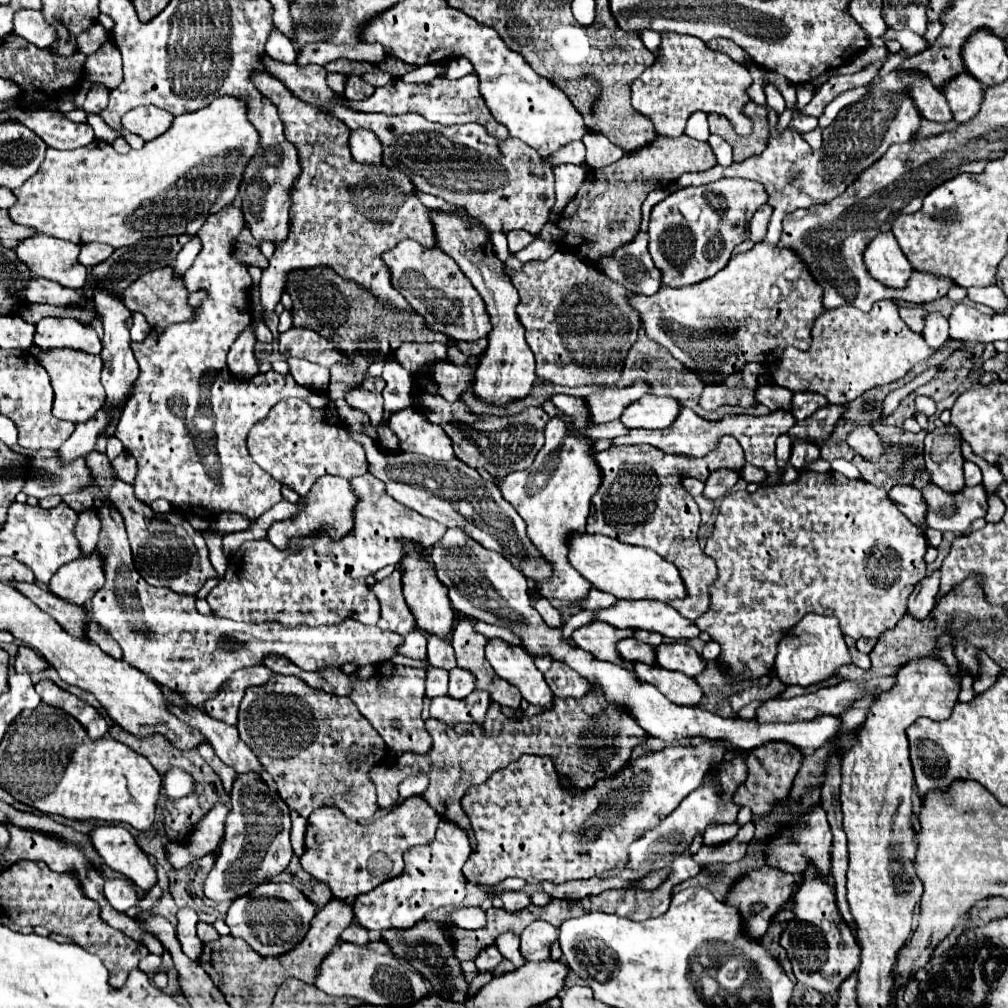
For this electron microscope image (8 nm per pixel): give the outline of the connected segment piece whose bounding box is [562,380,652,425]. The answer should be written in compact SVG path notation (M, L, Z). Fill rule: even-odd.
M636 380L630 386L614 386L614 384L592 384L580 388L564 388L564 394L580 394L586 398L594 425L618 420L622 410L636 402L644 394L652 392L652 386L646 380Z

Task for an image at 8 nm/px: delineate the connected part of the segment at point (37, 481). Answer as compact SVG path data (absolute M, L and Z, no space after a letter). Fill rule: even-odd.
M18 444L10 448L14 452L34 456L34 482L26 482L24 486L24 492L28 496L36 498L46 498L54 494L64 496L72 490L86 488L86 476L88 476L88 486L96 486L84 458L78 458L72 464L62 464L56 458L54 450L26 450L20 448Z

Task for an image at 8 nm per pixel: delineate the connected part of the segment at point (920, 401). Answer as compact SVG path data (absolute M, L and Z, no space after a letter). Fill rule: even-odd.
M916 396L916 414L926 414L926 416L932 416L936 412L936 404L932 398L928 396Z

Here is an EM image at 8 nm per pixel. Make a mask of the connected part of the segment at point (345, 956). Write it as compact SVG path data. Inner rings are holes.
M338 942L332 952L320 962L314 986L330 996L354 996L366 1004L394 1004L404 1006L428 994L422 976L408 970L392 954L378 954L370 948L352 942Z

